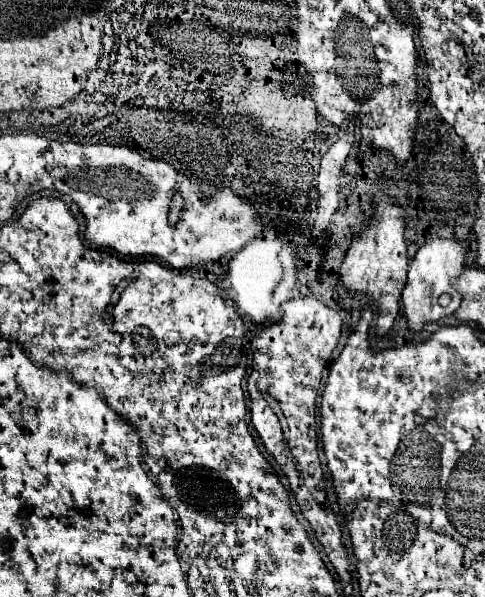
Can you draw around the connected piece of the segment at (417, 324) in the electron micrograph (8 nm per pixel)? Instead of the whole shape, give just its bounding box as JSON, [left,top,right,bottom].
[402,238,464,332]

